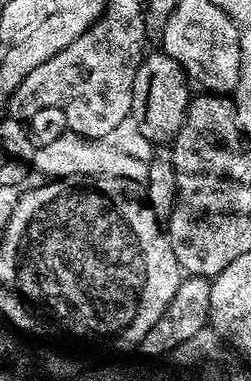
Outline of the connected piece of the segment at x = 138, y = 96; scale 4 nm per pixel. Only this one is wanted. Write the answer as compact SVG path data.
M162 49L149 50L143 61L138 63L138 73L134 73L131 118L149 144L167 144L180 132L190 98L188 87L190 88L190 80L182 65L178 65L178 61L174 61L174 57L170 57Z

